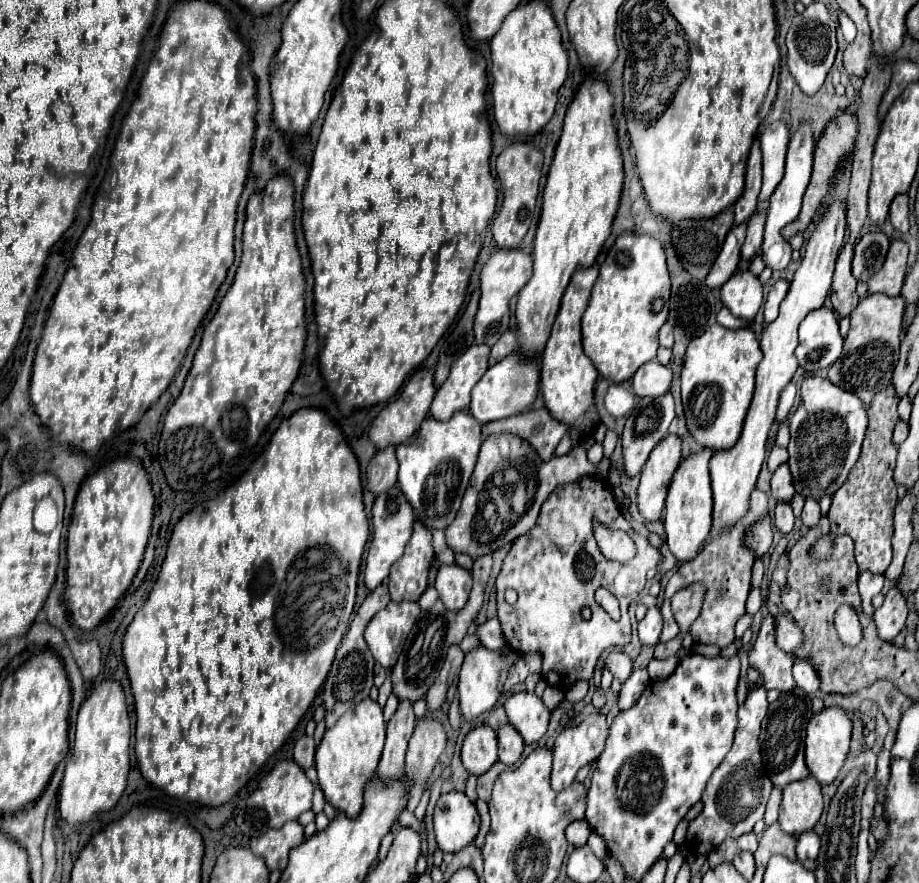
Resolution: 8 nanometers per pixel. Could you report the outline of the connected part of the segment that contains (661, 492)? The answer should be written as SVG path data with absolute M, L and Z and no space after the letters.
M676 435L664 437L664 441L660 441L660 445L656 445L656 449L650 453L650 459L642 469L636 503L646 521L662 519L670 479L682 459L680 443L682 441Z

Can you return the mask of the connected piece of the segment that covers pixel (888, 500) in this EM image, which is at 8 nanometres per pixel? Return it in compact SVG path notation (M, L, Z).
M892 387L880 391L868 407L868 431L862 445L862 455L852 467L844 485L832 495L828 521L834 533L846 533L856 543L856 563L860 571L884 573L892 561L892 535L894 535L894 509L898 503L896 483L892 479L896 465L896 445L892 443L894 425L898 417L898 399Z

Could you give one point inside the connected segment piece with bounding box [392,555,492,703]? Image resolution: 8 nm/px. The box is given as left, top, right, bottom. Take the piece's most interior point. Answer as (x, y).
(437, 630)

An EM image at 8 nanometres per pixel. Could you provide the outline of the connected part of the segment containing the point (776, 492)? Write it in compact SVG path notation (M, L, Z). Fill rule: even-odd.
M780 465L776 473L772 475L772 497L778 503L790 503L794 497L794 485L792 485L792 475L788 465Z

